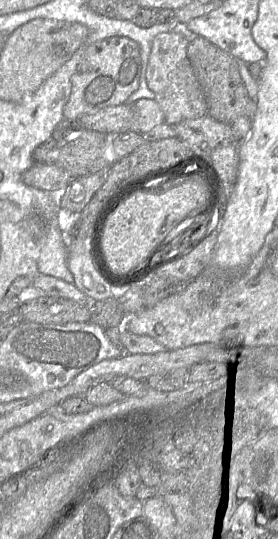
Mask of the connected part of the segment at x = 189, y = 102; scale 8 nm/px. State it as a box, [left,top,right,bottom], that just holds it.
[145,31,207,126]

